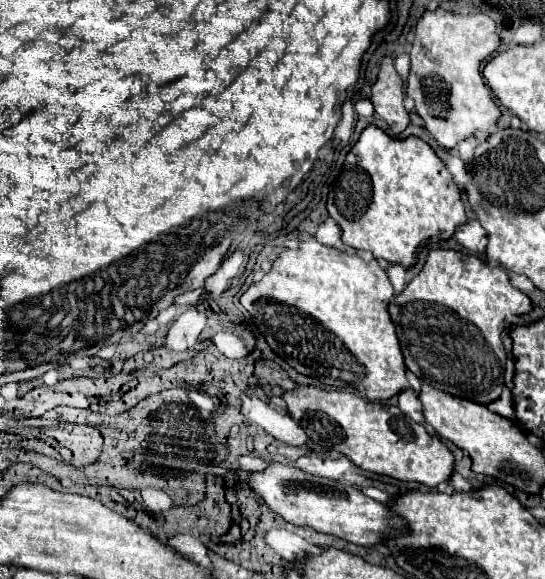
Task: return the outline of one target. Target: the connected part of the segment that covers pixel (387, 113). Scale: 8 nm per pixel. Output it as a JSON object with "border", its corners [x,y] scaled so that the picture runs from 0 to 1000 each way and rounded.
{"border":[[[701,100],[697,107],[697,128],[694,138],[683,149],[683,166],[679,166],[690,200],[701,204],[712,214],[712,225],[730,235],[749,214],[749,193],[741,187],[741,152],[738,152],[738,135],[723,121],[719,100]]]}

